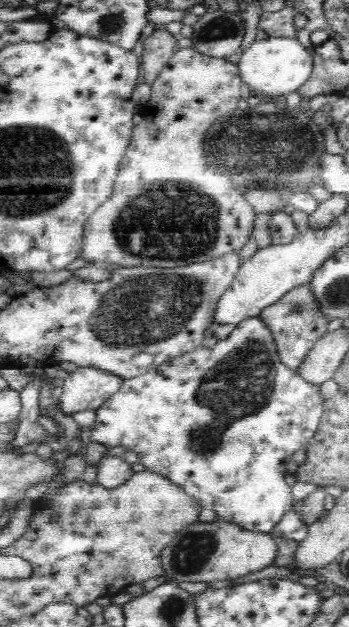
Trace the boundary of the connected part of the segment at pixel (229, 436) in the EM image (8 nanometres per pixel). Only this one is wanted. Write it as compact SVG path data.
M248 318L239 323L226 339L218 340L211 348L201 345L176 357L175 360L168 361L163 365L156 365L146 373L126 378L122 387L116 393L113 393L104 405L94 410L95 419L92 427L87 430L87 436L89 440L102 443L108 447L124 445L128 451L134 451L138 455L138 463L142 463L147 470L171 478L178 485L184 485L183 488L188 493L199 497L204 508L217 512L218 519L242 525L246 529L270 532L274 523L290 510L290 505L292 505L291 487L284 481L287 474L285 465L292 460L295 451L305 448L308 441L314 437L324 413L324 402L326 400L320 383L310 383L299 374L297 369L284 366L277 355L277 347L274 345L272 336L268 333L268 328L264 327L260 320Z

